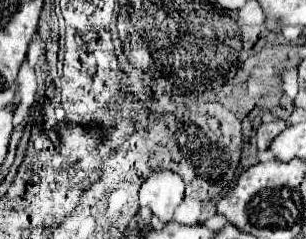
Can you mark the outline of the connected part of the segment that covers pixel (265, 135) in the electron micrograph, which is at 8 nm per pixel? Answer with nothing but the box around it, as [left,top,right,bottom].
[257,120,287,150]

